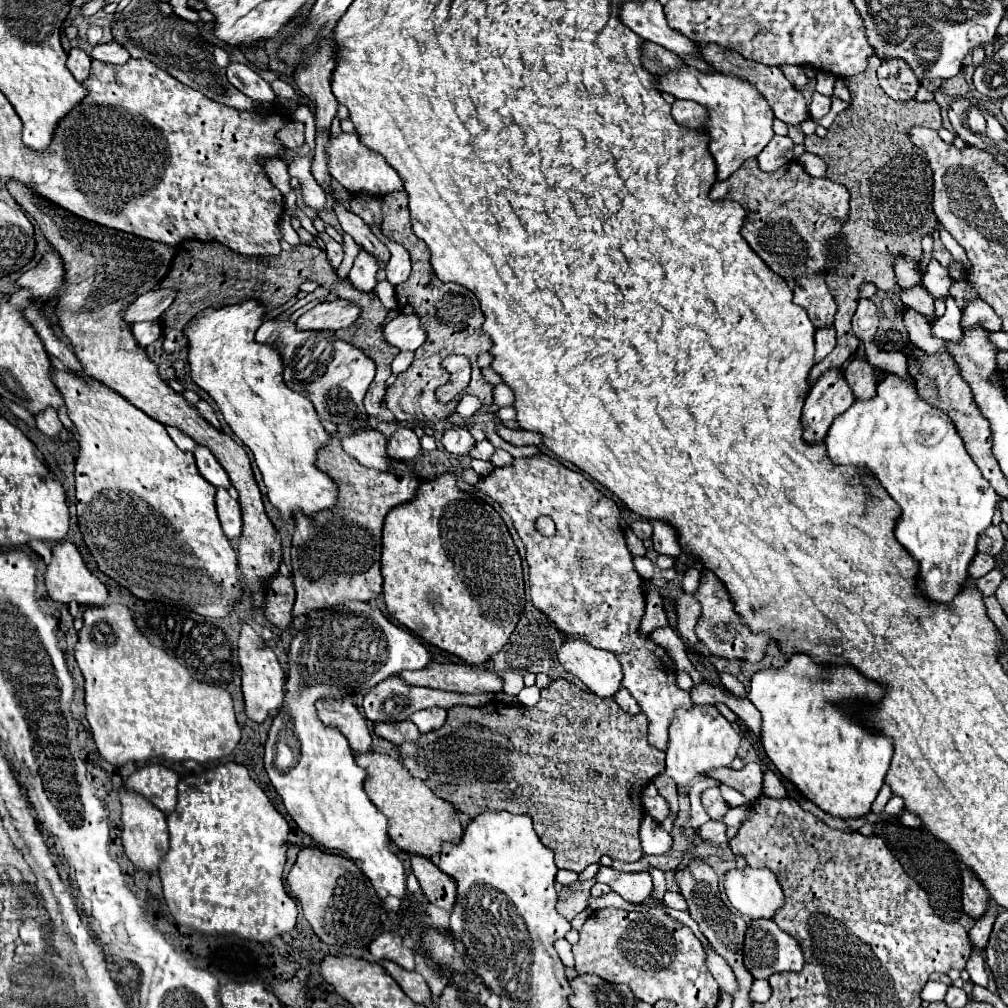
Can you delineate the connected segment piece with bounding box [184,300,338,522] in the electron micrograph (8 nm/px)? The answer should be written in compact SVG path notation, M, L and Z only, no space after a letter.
M248 300L234 306L224 306L220 310L204 310L192 324L184 330L190 340L188 350L188 364L190 364L190 376L192 380L210 394L210 398L220 406L224 420L230 424L232 432L248 446L256 458L256 464L262 472L262 480L268 490L268 498L272 506L280 512L280 516L290 522L296 518L296 514L304 514L306 518L316 516L322 510L328 510L336 506L338 500L338 486L336 482L324 474L316 466L318 450L330 442L330 434L320 424L320 418L308 402L308 398L300 396L298 392L290 390L282 380L282 362L274 348L266 344L258 344L254 340L254 334L258 326L262 324L264 308L256 300Z

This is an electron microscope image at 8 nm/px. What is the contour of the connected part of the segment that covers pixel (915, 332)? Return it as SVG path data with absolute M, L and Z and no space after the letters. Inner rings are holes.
M912 308L904 310L904 324L908 330L908 338L912 344L916 344L920 350L928 352L928 354L938 354L938 350L946 350L948 342L942 338L934 338L930 332L930 322L918 314Z

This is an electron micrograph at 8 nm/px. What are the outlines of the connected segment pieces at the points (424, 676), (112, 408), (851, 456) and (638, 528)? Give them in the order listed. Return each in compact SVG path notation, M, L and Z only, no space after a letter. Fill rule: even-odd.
M428 664L424 670L402 670L398 678L408 682L410 686L440 688L448 692L502 692L502 680L496 672L468 664Z
M52 368L50 376L52 376L54 384L58 386L60 394L64 396L68 414L70 414L70 418L76 424L78 434L80 434L80 440L78 440L80 454L78 454L78 460L76 460L76 474L74 474L76 476L78 526L80 526L84 542L86 542L88 550L92 552L98 568L106 576L110 576L112 580L116 580L120 586L128 588L134 596L138 596L142 600L158 600L158 602L166 602L166 604L178 604L178 606L182 606L186 610L198 612L198 614L208 616L208 618L224 618L224 616L228 616L232 612L232 602L240 600L240 594L242 594L242 584L240 584L240 576L238 576L238 558L236 558L236 552L234 552L230 540L224 536L224 532L220 528L220 520L218 520L216 506L214 506L216 488L200 476L200 472L198 472L198 468L194 464L194 454L192 452L182 452L172 442L172 438L168 436L164 424L160 424L158 420L150 418L140 408L132 406L132 402L128 402L122 394L116 394L112 388L104 386L102 382L96 382L94 378L84 376L84 374L72 374L70 370L64 370L64 368Z
M888 374L888 378L882 380L876 390L876 398L866 402L856 400L834 420L826 436L828 458L838 466L858 466L880 482L880 486L902 510L900 518L896 520L894 534L920 566L916 588L930 602L950 604L966 584L968 564L972 564L972 558L978 554L978 536L992 526L994 508L1000 496L982 478L978 466L966 452L956 426L942 410L924 402L918 392L896 374Z
M638 520L630 526L630 530L640 538L640 540L648 540L652 536L652 524L648 520Z

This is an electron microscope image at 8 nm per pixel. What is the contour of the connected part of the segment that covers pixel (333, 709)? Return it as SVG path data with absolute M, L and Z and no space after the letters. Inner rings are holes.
M348 696L344 698L320 698L316 702L318 718L332 728L338 728L344 738L348 740L354 752L368 752L370 750L370 730L366 726L364 716L352 704Z

